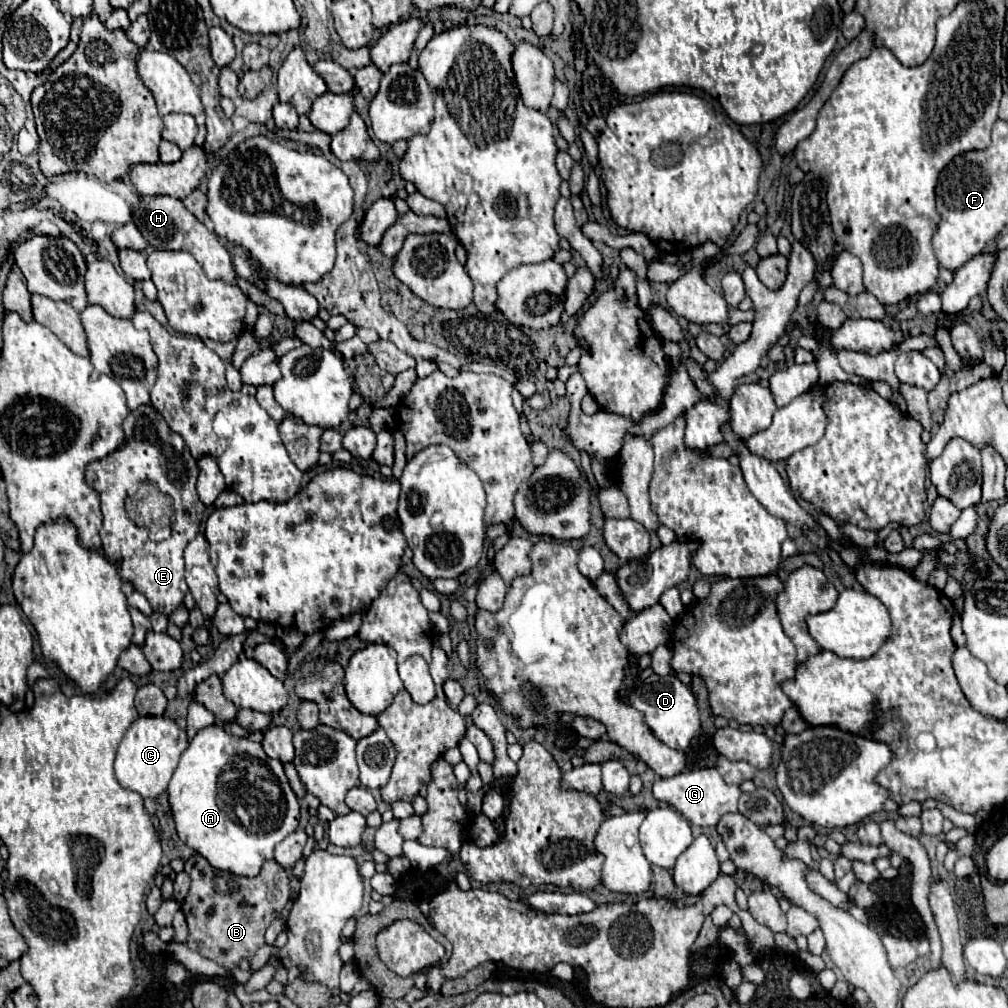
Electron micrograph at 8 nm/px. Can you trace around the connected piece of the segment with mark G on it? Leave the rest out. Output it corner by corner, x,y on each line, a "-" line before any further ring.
699,769
699,771
687,771
687,773
681,773
681,775
657,781
653,785
653,795
655,795
655,799
673,805
693,825
715,827
721,821
723,815
737,813
741,789
737,785
733,785
733,787
725,785
721,775
715,769

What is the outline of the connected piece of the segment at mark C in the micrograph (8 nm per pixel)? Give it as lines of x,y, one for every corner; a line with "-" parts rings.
139,717
129,731
125,733
115,759
115,775
117,781
137,791
141,797
155,799
159,793
163,793
169,785
169,779
187,749
187,735
183,729
177,727
177,723
169,717

